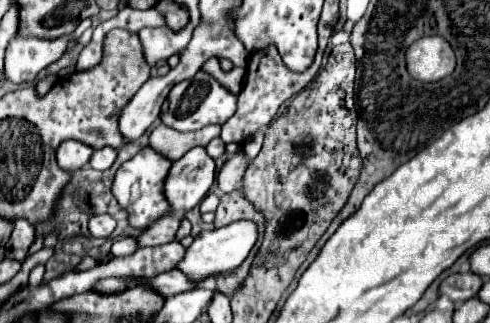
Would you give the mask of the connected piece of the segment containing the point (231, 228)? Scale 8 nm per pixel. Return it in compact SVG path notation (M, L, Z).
M239 220L217 230L203 230L193 238L191 246L187 248L185 258L179 262L179 270L197 284L205 278L211 278L213 274L231 272L241 266L241 262L247 258L249 250L253 248L255 240L257 240L257 226L249 220Z

